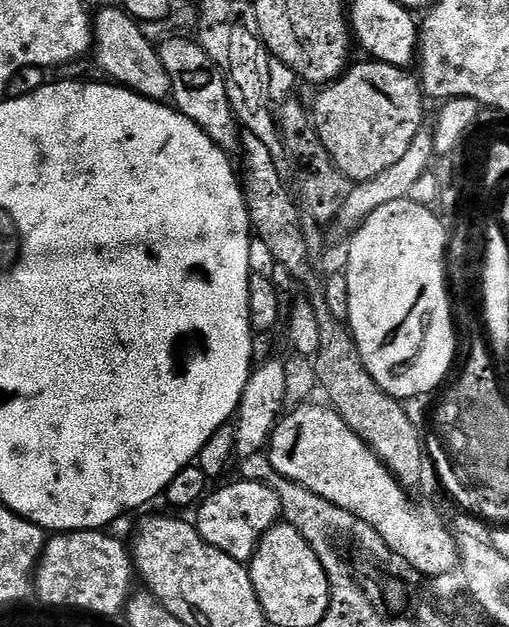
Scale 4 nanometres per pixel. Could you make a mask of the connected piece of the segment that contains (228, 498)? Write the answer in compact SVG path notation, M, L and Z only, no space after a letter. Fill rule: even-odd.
M232 481L207 494L195 510L194 524L200 538L230 555L235 561L251 562L260 538L281 520L280 500L275 491L261 481Z

